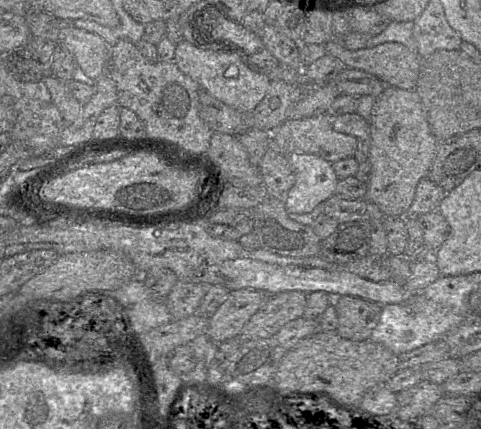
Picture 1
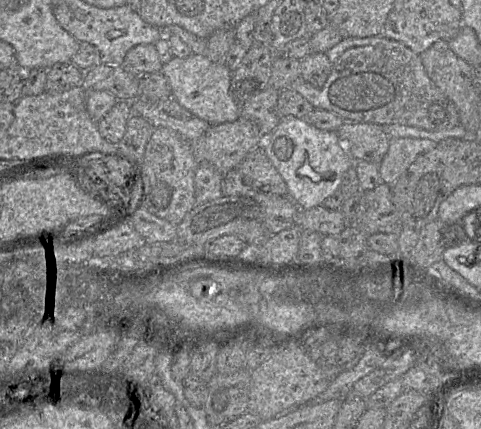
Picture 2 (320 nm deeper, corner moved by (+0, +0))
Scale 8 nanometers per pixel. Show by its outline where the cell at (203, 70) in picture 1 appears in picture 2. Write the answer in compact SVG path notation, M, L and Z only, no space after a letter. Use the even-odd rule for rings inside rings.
M206 55L173 57L161 72L168 79L172 98L194 116L210 125L235 122L240 118L240 105L230 94L231 71L226 65L213 63Z

